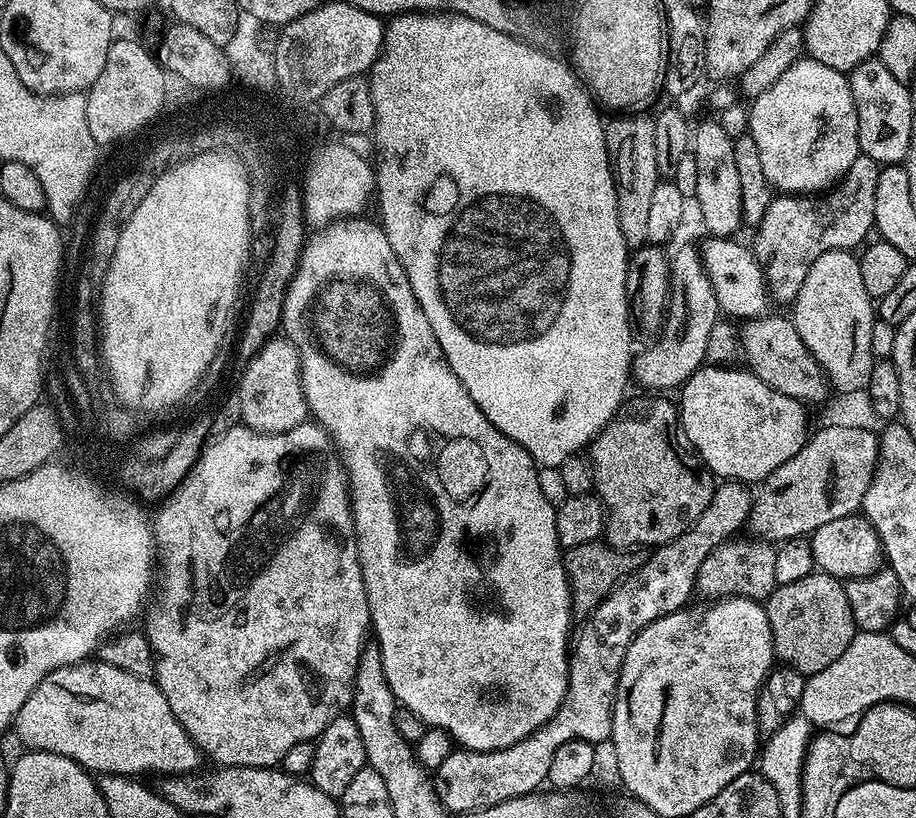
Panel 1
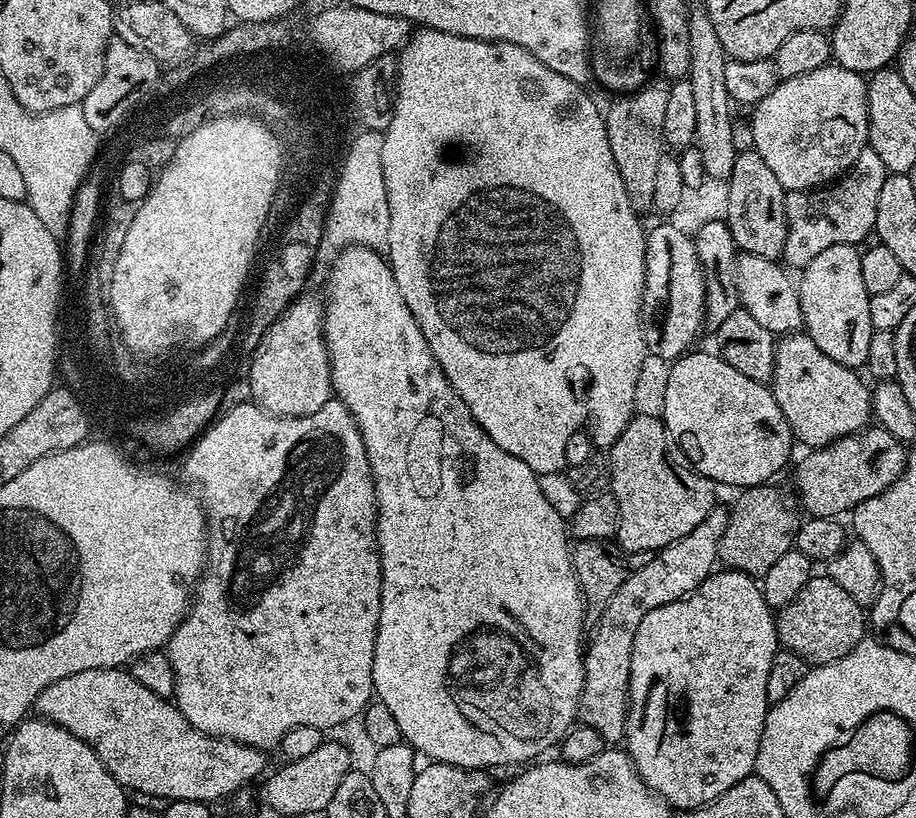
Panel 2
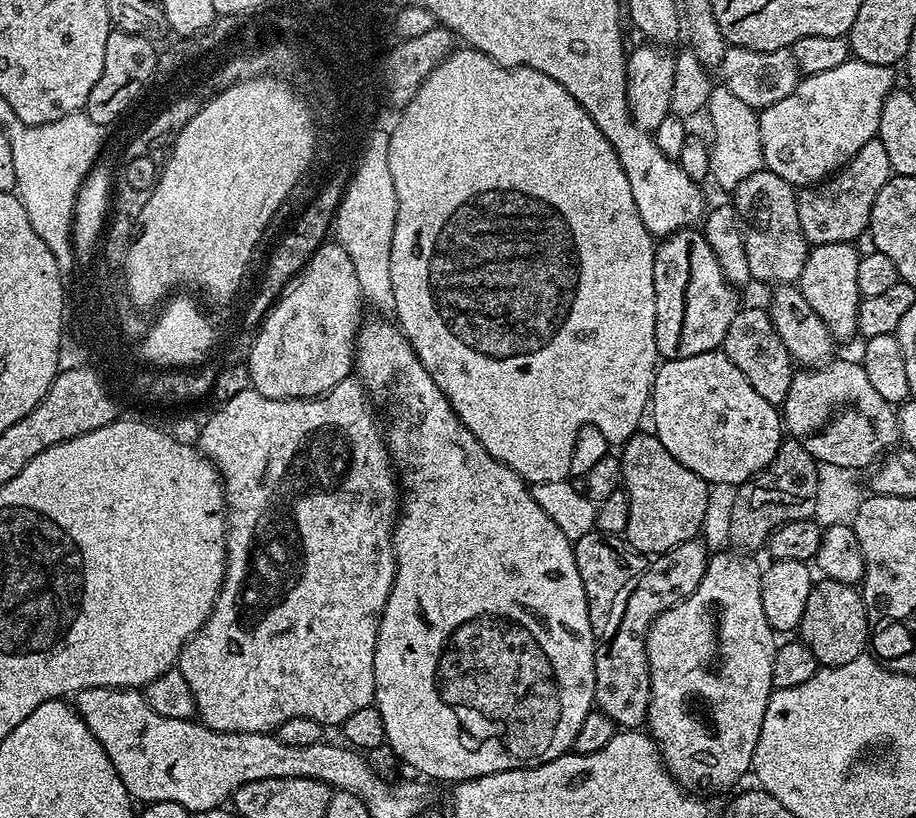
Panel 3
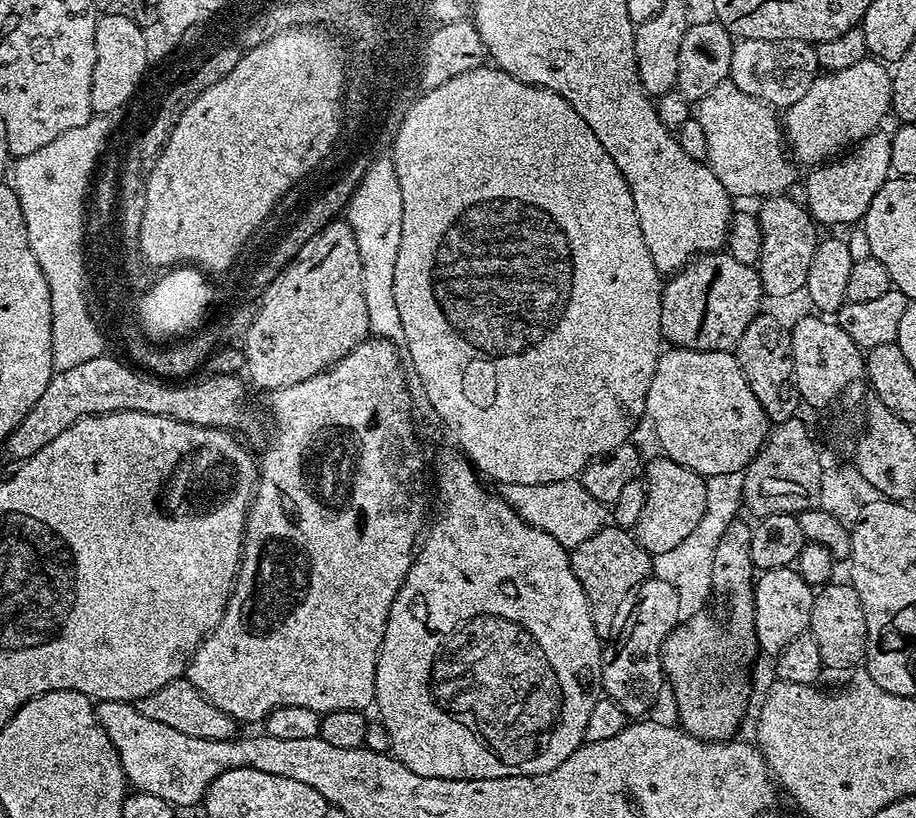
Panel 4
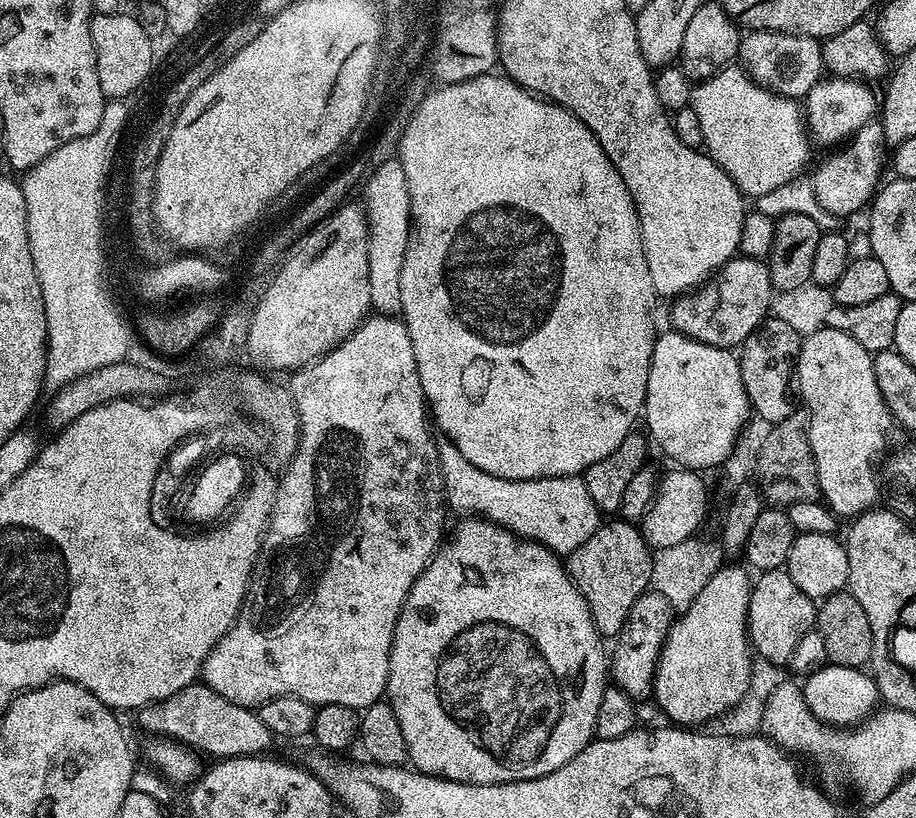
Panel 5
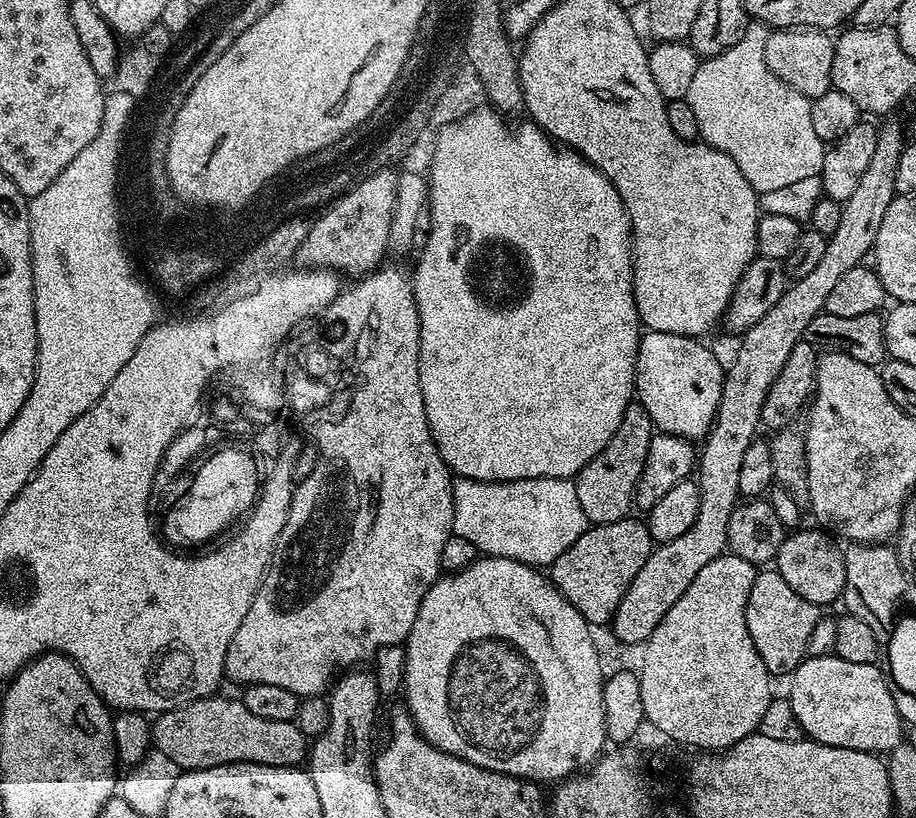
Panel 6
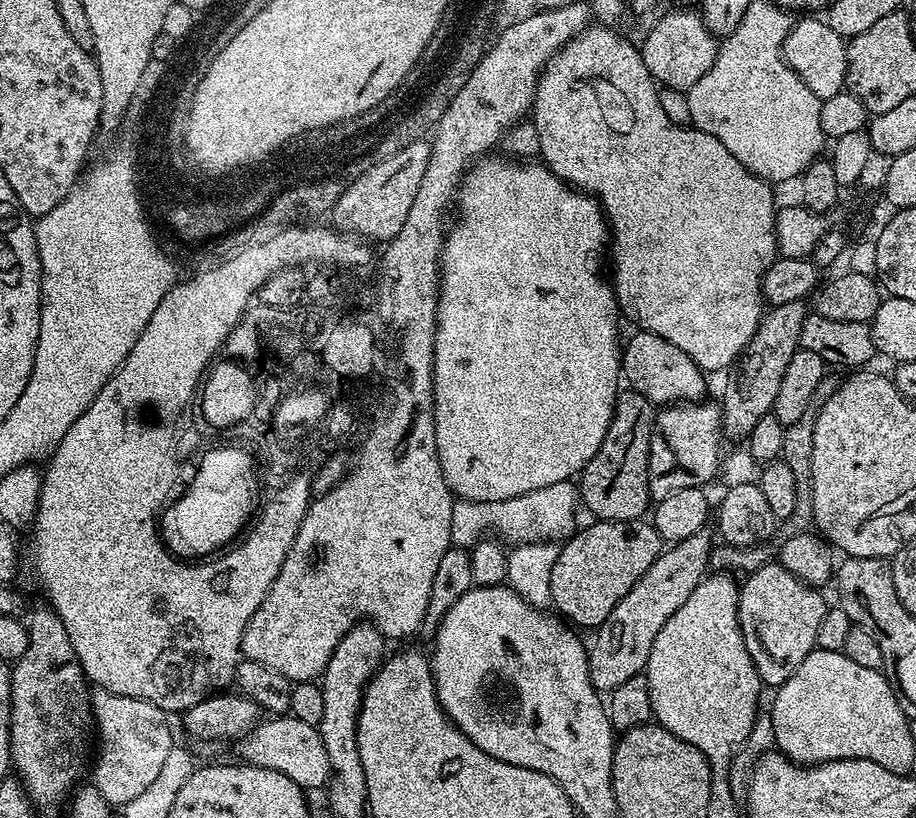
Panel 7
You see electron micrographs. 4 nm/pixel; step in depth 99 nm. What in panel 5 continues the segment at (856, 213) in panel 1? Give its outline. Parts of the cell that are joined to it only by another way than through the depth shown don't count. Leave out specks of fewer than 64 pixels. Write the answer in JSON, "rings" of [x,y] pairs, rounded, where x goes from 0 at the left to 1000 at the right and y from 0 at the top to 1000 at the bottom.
{"rings":[[[956,144],[945,149],[945,154],[941,154],[932,165],[926,167],[920,178],[905,185],[908,187],[892,203],[891,211],[886,210],[884,215],[894,251],[906,262],[918,267],[932,263],[943,248],[944,253],[957,233],[961,203],[967,198],[965,185],[965,160]]]}

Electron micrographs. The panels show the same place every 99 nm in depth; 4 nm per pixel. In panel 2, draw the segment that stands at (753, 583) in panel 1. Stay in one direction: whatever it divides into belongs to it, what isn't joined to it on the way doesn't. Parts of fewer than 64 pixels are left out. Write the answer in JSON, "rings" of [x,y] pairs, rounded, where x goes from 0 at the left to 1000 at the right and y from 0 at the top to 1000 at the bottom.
{"rings":[[[840,589],[836,592],[829,592],[825,597],[814,597],[807,603],[808,606],[805,609],[800,616],[797,616],[795,621],[795,637],[793,638],[793,648],[788,648],[788,658],[784,663],[784,685],[791,696],[798,697],[800,699],[813,699],[819,705],[832,707],[836,702],[836,697],[841,697],[841,692],[845,692],[845,687],[849,687],[849,682],[854,682],[854,677],[866,674],[867,666],[869,664],[869,647],[873,644],[876,639],[874,627],[871,625],[869,627],[869,621],[867,617],[860,612],[860,606],[852,597],[846,597],[846,590]]]}

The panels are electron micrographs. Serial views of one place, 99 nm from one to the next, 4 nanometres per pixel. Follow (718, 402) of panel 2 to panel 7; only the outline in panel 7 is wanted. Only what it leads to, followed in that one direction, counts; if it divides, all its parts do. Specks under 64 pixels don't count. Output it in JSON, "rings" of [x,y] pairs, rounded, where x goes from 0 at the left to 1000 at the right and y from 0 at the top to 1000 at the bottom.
{"rings":[[[702,403],[691,405],[691,411],[680,417],[677,449],[680,463],[699,484],[704,484],[715,496],[738,496],[743,491],[760,491],[769,479],[770,456],[740,423],[727,418],[718,408]]]}

